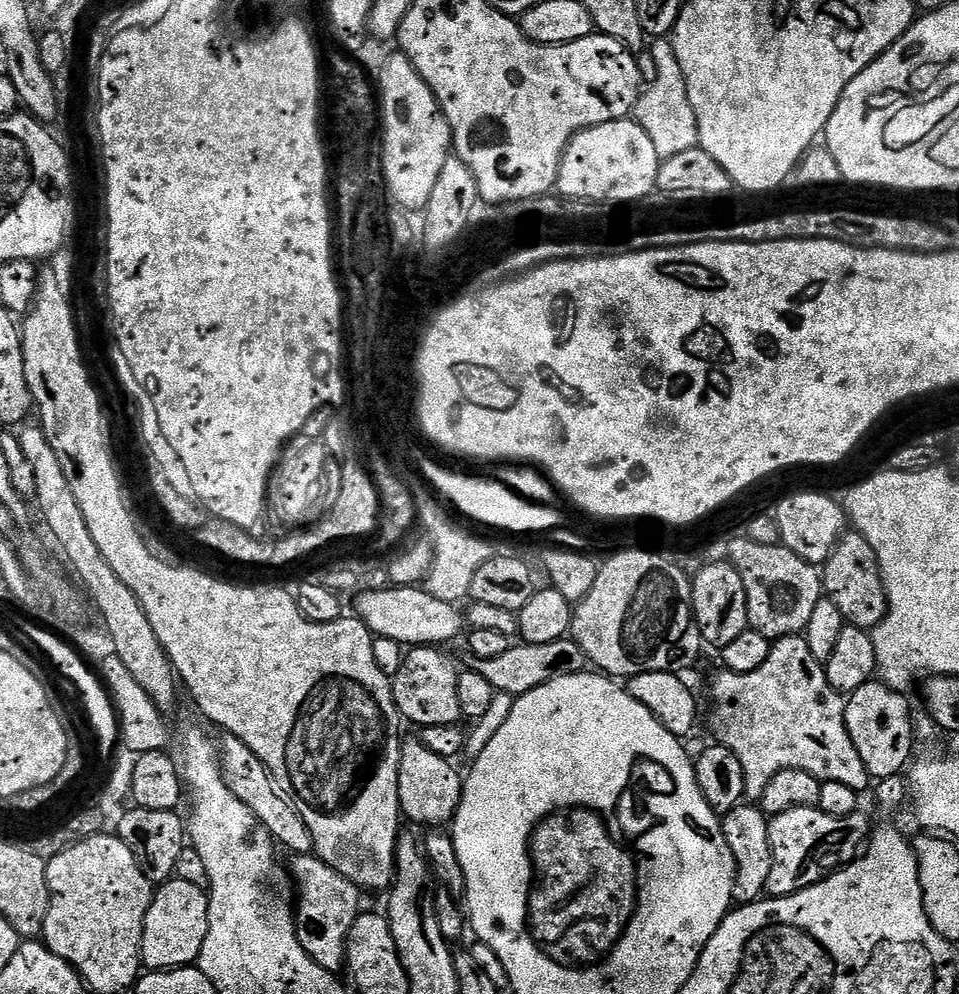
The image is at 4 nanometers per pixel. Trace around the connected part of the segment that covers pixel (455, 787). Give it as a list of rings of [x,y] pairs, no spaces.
[[[405,739],[400,746],[398,774],[401,813],[416,824],[429,824],[427,827],[432,830],[451,825],[464,793],[464,780],[456,773],[456,766],[453,761],[426,750],[420,739]]]

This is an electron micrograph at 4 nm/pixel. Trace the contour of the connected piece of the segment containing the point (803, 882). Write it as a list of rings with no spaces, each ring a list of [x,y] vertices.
[[[817,806],[786,810],[771,817],[768,829],[772,865],[767,895],[775,898],[801,892],[852,863],[870,840],[870,827],[862,812],[857,810],[849,816],[831,816]]]

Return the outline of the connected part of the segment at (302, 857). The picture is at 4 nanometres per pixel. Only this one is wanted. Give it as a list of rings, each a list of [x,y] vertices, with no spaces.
[[[300,854],[293,860],[296,861],[290,864],[290,872],[298,889],[298,899],[294,904],[298,942],[302,942],[302,950],[306,950],[318,966],[327,972],[343,973],[350,926],[354,926],[362,911],[361,889],[315,854]]]

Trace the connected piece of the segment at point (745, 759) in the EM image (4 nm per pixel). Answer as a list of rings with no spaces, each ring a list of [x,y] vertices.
[[[803,635],[787,636],[773,643],[766,662],[762,662],[762,666],[758,666],[758,670],[750,670],[749,672],[720,670],[720,673],[712,680],[712,713],[708,716],[708,724],[712,727],[713,738],[716,739],[713,741],[719,747],[730,750],[734,754],[734,758],[738,758],[738,762],[742,762],[742,774],[746,778],[744,794],[749,801],[759,801],[760,795],[766,790],[766,786],[770,786],[770,778],[774,778],[774,774],[778,774],[781,768],[806,770],[817,776],[822,782],[825,780],[842,782],[842,786],[850,786],[850,790],[854,790],[857,794],[864,794],[864,791],[868,788],[868,783],[870,783],[870,777],[862,758],[858,754],[858,750],[854,746],[854,742],[850,738],[850,734],[846,730],[845,703],[846,700],[842,693],[834,690],[834,686],[830,686],[825,665],[818,658],[814,658],[814,654],[810,654],[810,646],[804,640]]]

